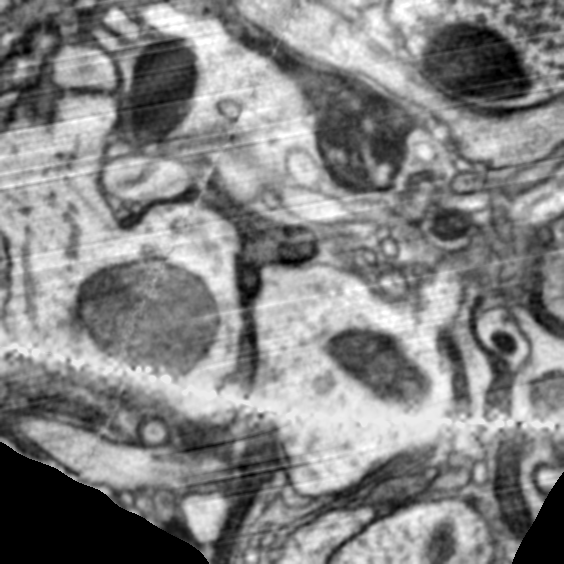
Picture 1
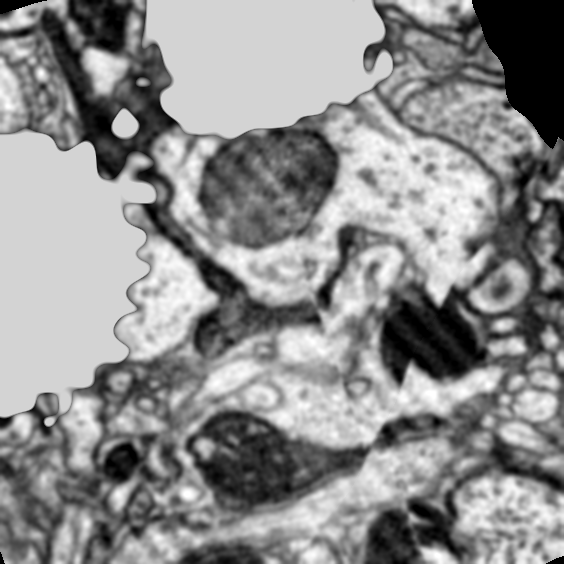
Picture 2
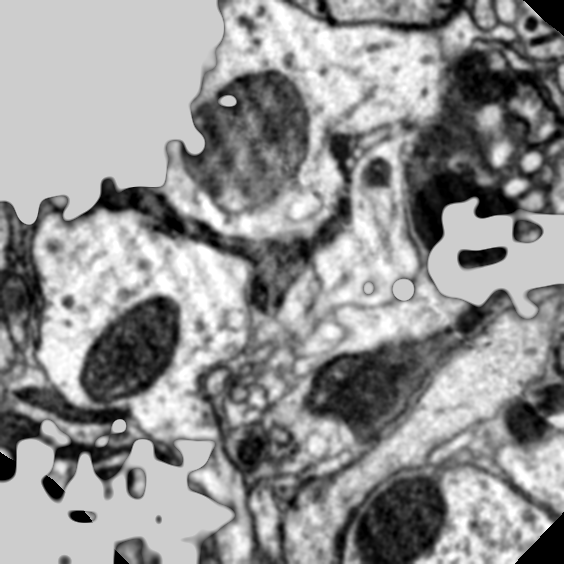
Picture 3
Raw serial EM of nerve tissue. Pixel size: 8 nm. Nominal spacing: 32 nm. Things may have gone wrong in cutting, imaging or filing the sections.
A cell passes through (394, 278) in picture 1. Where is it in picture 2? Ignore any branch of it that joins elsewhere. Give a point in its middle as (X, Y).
(120, 382)

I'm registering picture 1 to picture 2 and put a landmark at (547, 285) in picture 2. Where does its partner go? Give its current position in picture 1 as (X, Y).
(51, 38)

